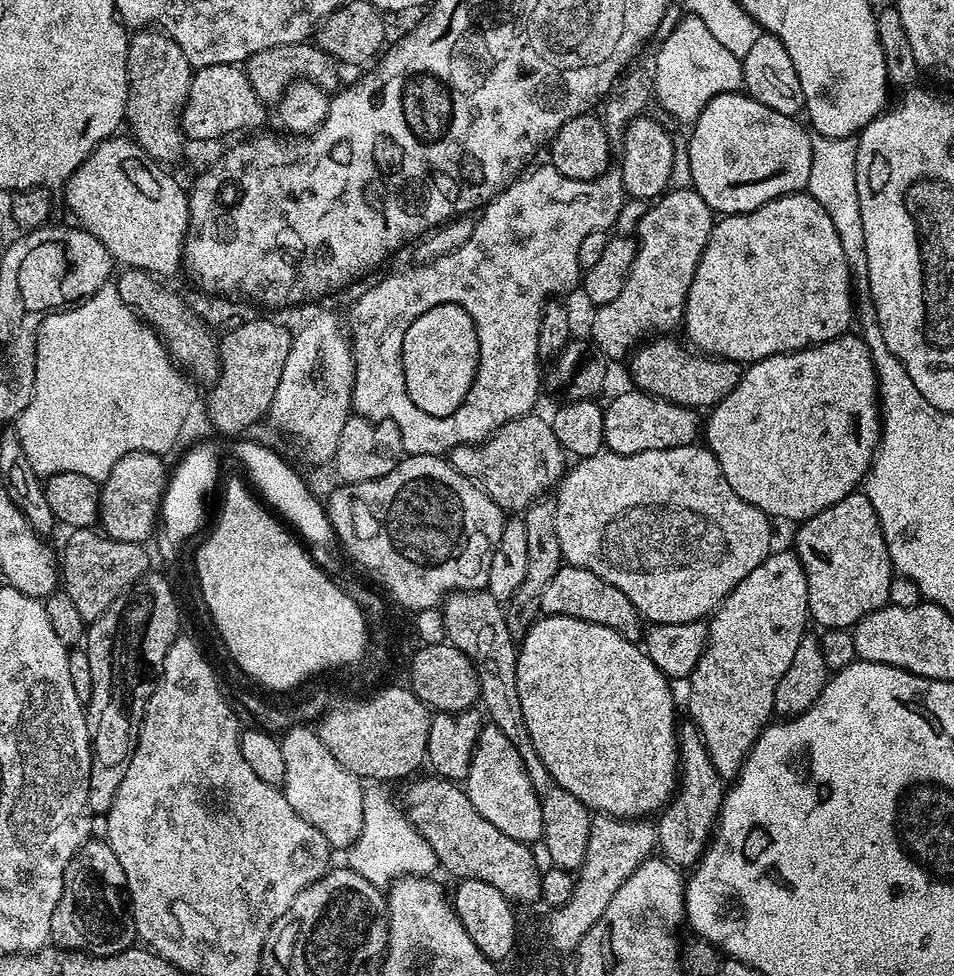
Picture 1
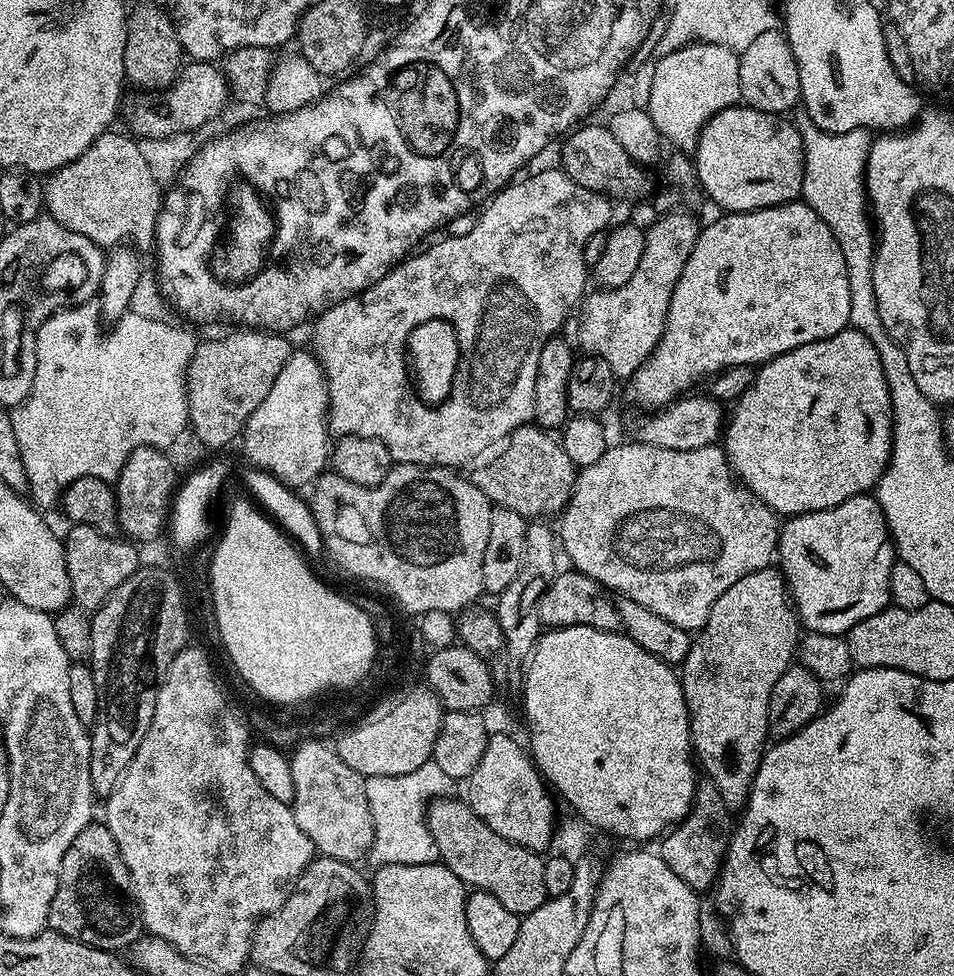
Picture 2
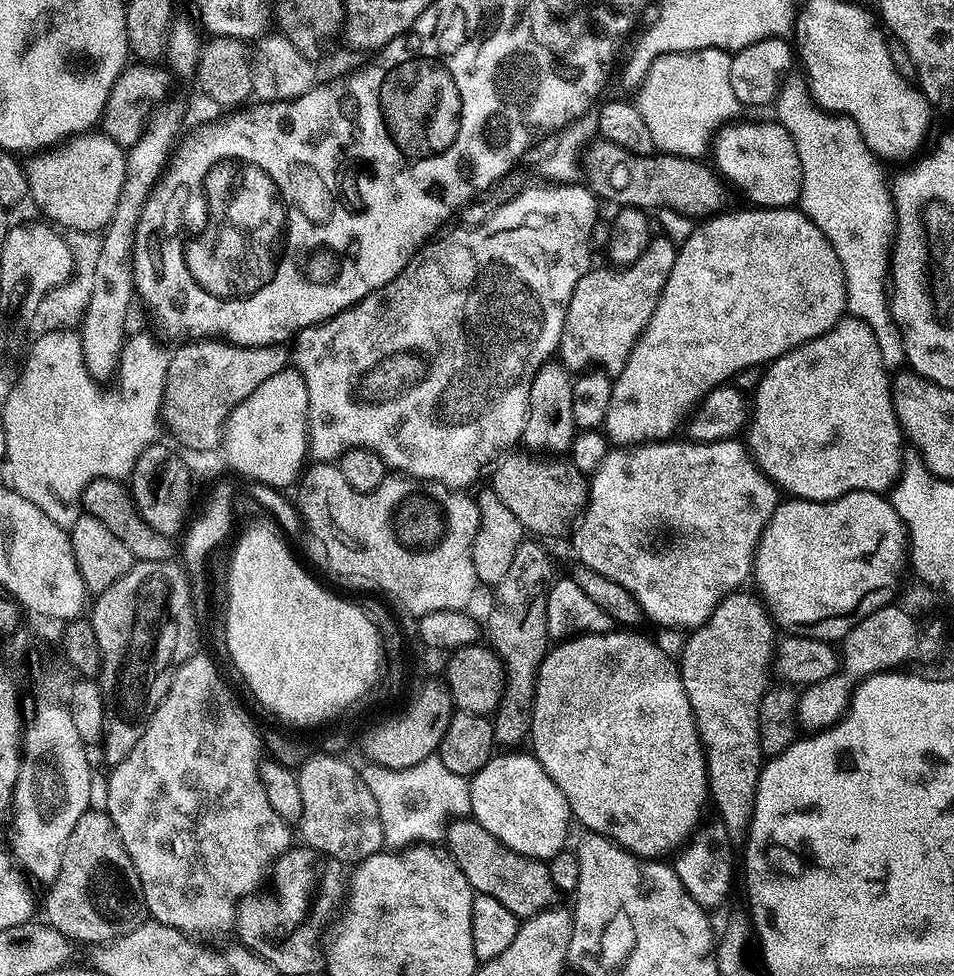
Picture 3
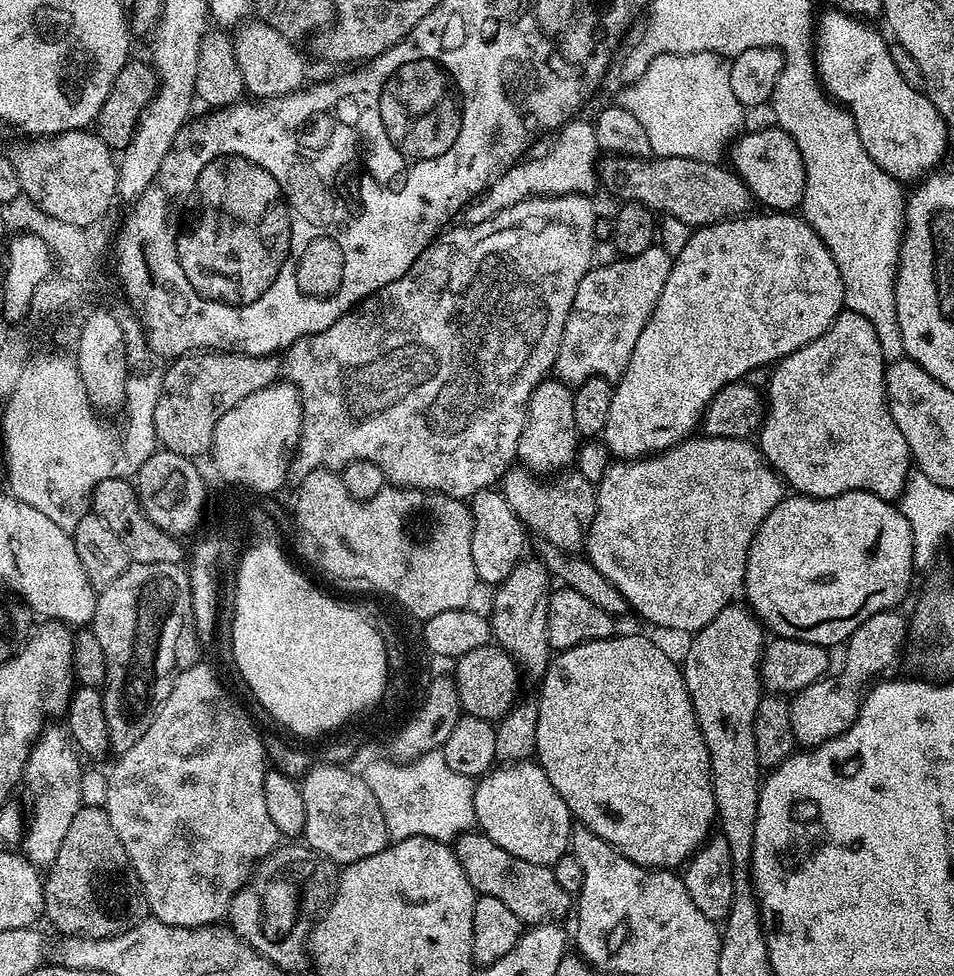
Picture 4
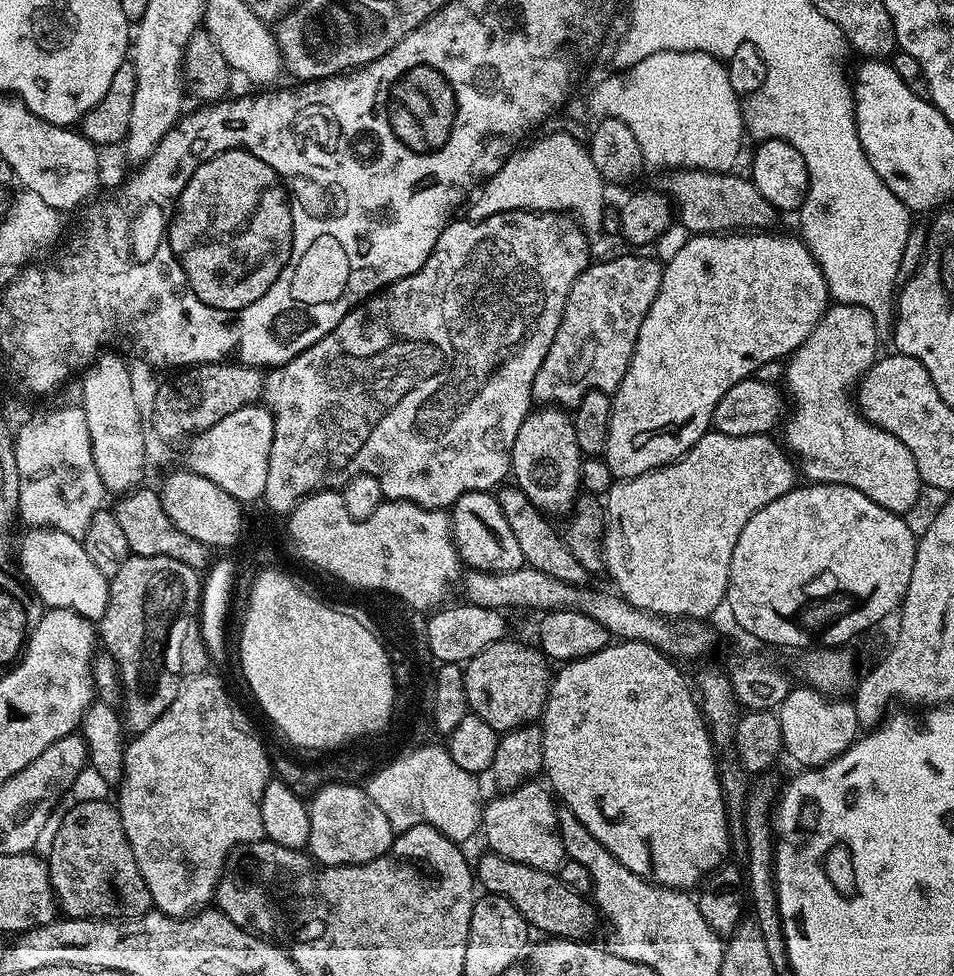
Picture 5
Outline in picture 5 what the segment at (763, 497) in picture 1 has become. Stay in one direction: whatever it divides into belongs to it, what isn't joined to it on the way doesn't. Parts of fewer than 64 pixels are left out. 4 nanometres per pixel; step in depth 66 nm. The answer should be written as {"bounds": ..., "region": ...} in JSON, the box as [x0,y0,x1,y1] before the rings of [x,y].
{"bounds":[782,302,922,514],"region":[[[839,302],[829,307],[806,338],[804,345],[796,349],[787,361],[789,364],[786,392],[790,397],[790,411],[782,424],[785,436],[783,439],[791,455],[798,461],[803,475],[804,472],[808,475],[805,477],[809,481],[852,485],[862,490],[862,494],[866,494],[874,502],[878,502],[878,506],[891,512],[908,514],[919,502],[920,488],[922,489],[914,454],[910,454],[910,450],[906,450],[906,446],[894,434],[885,432],[877,424],[872,424],[854,403],[854,389],[858,381],[878,359],[876,335],[876,320],[870,314],[870,310]]]}

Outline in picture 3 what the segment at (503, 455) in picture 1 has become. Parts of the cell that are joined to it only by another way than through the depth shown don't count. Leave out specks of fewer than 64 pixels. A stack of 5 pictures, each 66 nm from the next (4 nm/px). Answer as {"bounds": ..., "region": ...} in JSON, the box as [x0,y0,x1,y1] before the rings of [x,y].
{"bounds":[490,450,589,538],"region":[[[520,450],[509,451],[491,469],[490,491],[502,498],[502,503],[529,533],[540,538],[560,536],[564,531],[565,535],[588,501],[589,481],[585,473],[579,472],[568,458],[545,458],[532,450],[516,451]]]}

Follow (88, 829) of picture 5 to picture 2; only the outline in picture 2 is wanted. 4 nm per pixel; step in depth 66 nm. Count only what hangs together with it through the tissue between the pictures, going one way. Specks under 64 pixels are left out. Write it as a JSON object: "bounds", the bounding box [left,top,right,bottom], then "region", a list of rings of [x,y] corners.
{"bounds":[48,822,142,953],"region":[[[93,822],[88,824],[74,842],[66,850],[60,867],[58,890],[54,894],[54,902],[50,906],[48,928],[62,934],[66,938],[74,938],[83,944],[101,948],[107,952],[119,953],[120,948],[131,949],[142,935],[142,917],[136,903],[136,895],[132,893],[132,879],[126,862],[122,862],[122,854],[118,850],[118,842],[114,842],[114,834],[110,834],[107,823]]]}

